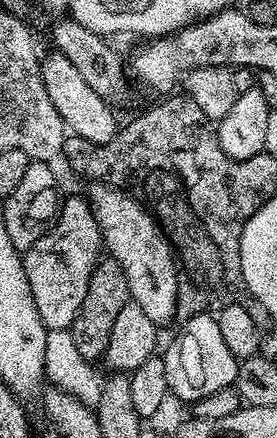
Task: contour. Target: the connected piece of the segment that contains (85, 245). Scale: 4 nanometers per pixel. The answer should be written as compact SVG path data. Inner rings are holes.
M66 197L47 237L35 240L32 248L23 254L25 275L35 308L48 329L68 330L72 327L79 304L83 304L83 296L87 296L91 272L102 257L101 228L88 197Z

